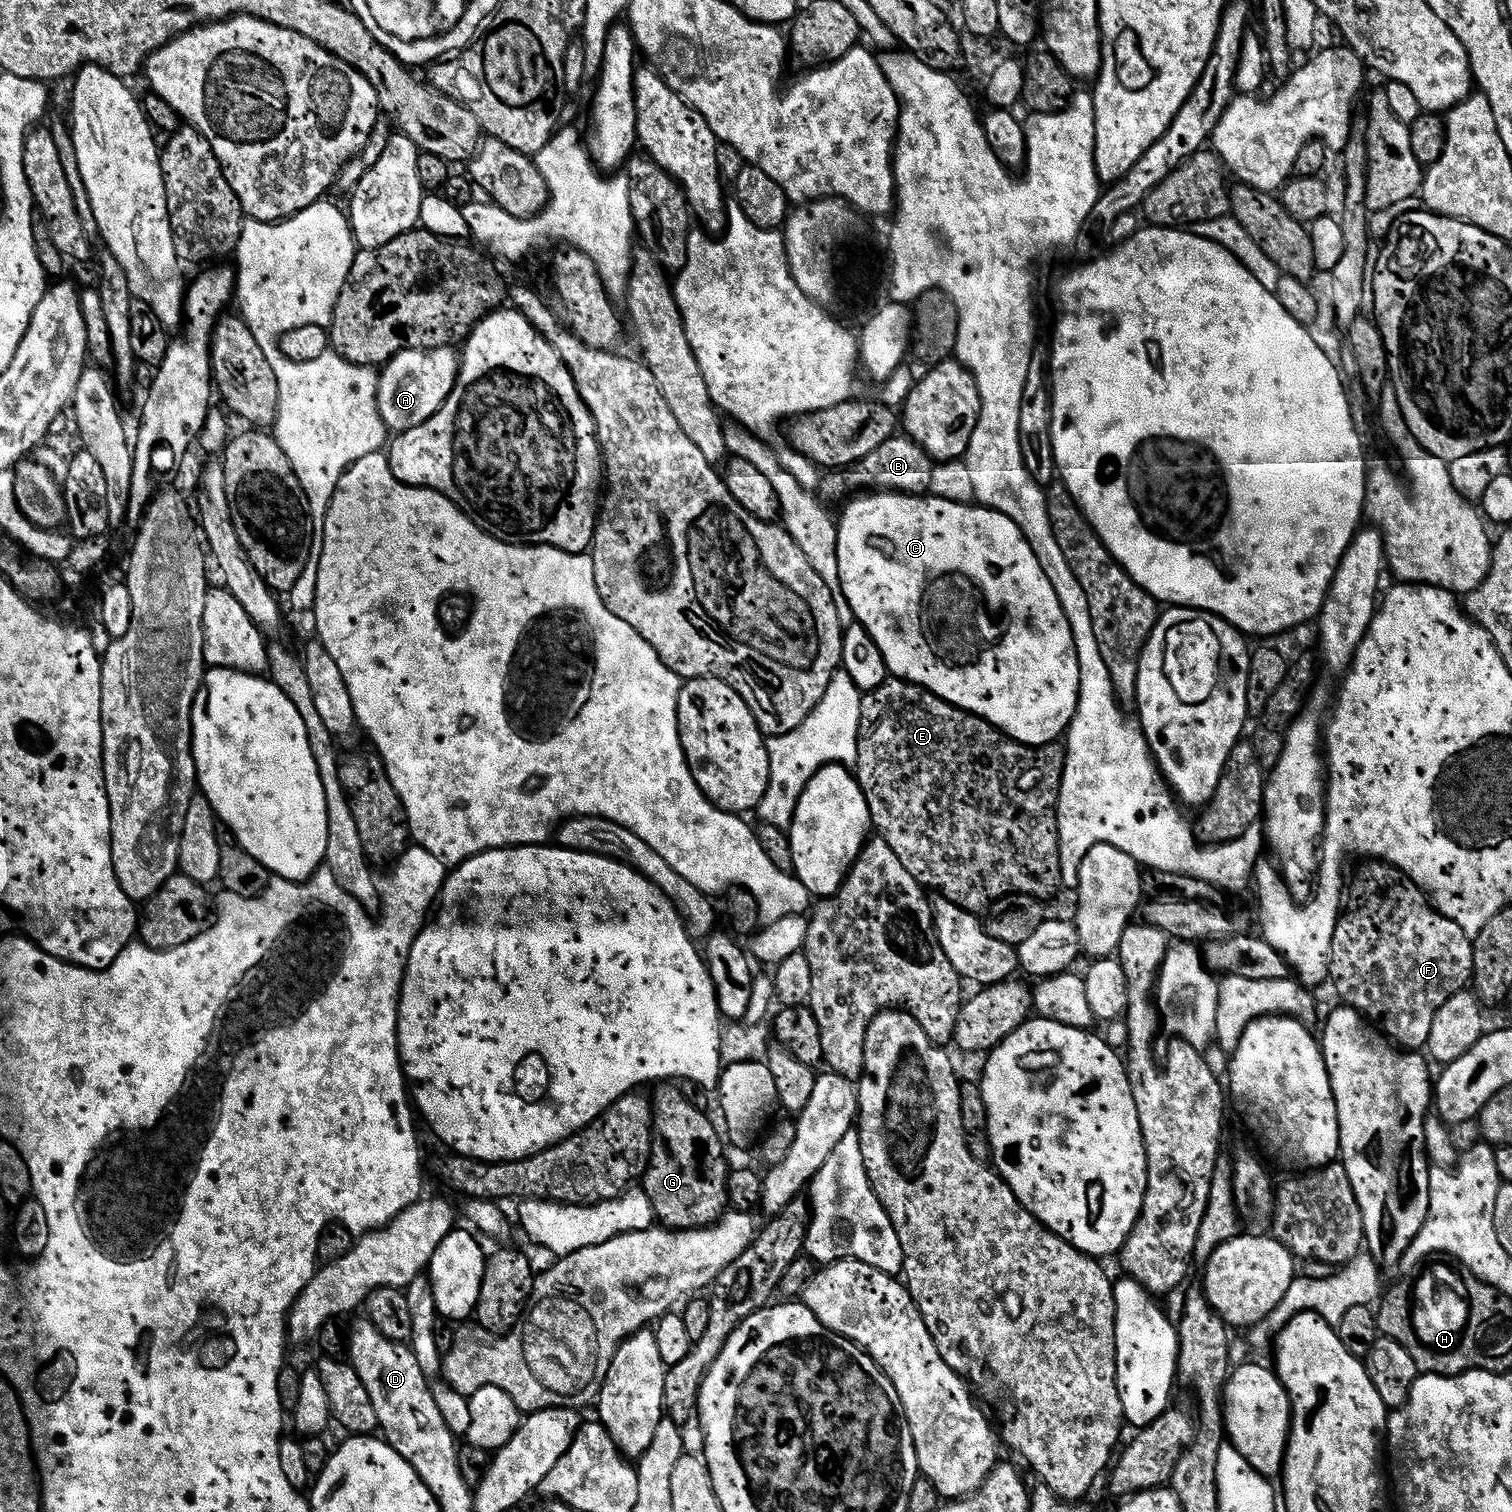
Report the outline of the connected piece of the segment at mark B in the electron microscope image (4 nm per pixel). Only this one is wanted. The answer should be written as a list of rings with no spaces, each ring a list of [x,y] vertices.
[[[897,434],[882,443],[872,454],[866,455],[857,464],[821,475],[818,485],[818,496],[829,505],[839,505],[857,494],[877,492],[894,492],[906,496],[922,496],[928,492],[934,461],[927,452],[907,435]]]

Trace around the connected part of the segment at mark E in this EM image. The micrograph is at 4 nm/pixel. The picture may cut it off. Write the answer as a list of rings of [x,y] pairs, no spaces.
[[[889,678],[882,686],[878,686],[873,692],[864,696],[858,738],[858,762],[854,766],[854,775],[860,784],[860,789],[866,794],[873,829],[887,842],[890,850],[898,854],[898,862],[902,862],[902,866],[906,866],[906,870],[914,874],[917,882],[936,896],[946,897],[949,902],[963,908],[966,912],[980,914],[1001,896],[1032,896],[1036,900],[1048,902],[1056,891],[1061,891],[1064,879],[1060,865],[1056,803],[1060,801],[1064,754],[1065,749],[1059,743],[1039,746],[1020,744],[1017,740],[1004,735],[992,724],[987,724],[973,712],[963,712],[950,702],[938,698],[934,693],[927,692],[925,688],[910,683],[909,680]]]

